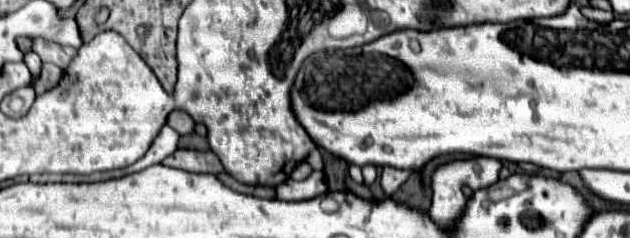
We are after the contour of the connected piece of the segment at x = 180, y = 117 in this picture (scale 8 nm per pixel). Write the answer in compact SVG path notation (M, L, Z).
M173 111L167 117L167 125L171 125L179 135L191 135L195 131L195 121L185 111Z

